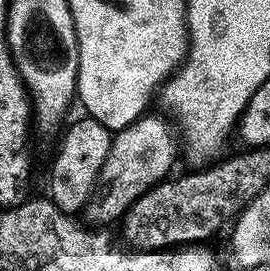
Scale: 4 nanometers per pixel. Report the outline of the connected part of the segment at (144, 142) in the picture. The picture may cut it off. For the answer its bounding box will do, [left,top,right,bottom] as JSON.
[85,115,181,226]

